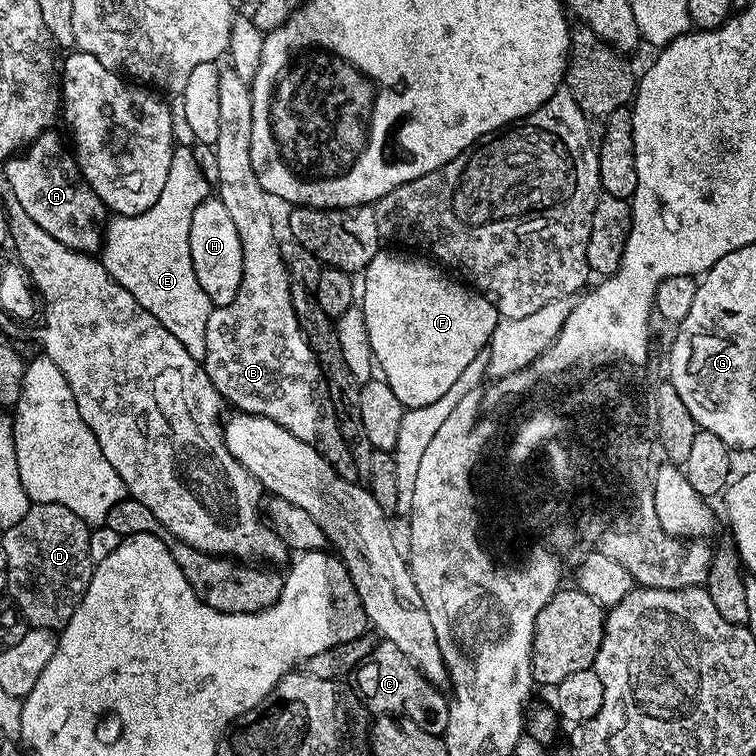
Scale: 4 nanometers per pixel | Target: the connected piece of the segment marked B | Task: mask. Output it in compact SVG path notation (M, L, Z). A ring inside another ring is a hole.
M231 66L221 67L218 71L218 138L214 145L214 154L218 158L218 183L214 186L215 195L222 202L222 206L226 206L226 210L230 213L230 219L234 222L234 227L238 230L238 242L242 242L242 286L238 286L238 294L234 294L234 302L230 302L221 308L213 307L210 318L206 322L206 354L202 361L206 374L210 378L210 382L214 382L214 386L218 390L218 394L224 397L229 405L233 404L233 409L249 412L255 416L265 416L274 422L278 422L278 426L282 426L286 430L290 430L290 434L294 434L294 438L302 438L302 442L306 442L310 446L314 446L314 450L318 450L318 454L322 454L330 462L330 466L334 466L334 470L347 480L356 480L356 467L354 466L354 458L350 458L350 450L346 446L346 442L342 438L342 434L338 430L338 422L334 414L334 406L330 402L330 394L326 390L326 382L322 370L318 366L316 356L312 352L312 347L308 345L308 339L302 334L302 330L298 326L298 318L294 314L294 306L292 305L292 286L293 281L288 274L288 268L284 264L284 253L281 245L276 245L276 224L272 221L272 208L268 205L270 201L269 193L262 190L261 184L258 182L256 167L250 162L250 130L252 129L252 114L254 111L254 92L246 82L242 82L238 78L238 73Z

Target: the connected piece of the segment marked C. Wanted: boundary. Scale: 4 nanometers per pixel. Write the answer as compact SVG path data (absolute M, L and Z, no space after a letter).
M381 639L368 659L356 669L355 680L355 687L369 713L399 716L422 726L422 730L430 734L443 737L450 718L449 697L445 693L443 696L440 693L443 691L437 685L428 683L428 679L412 665L410 658L406 658L406 654L394 646L394 642Z

